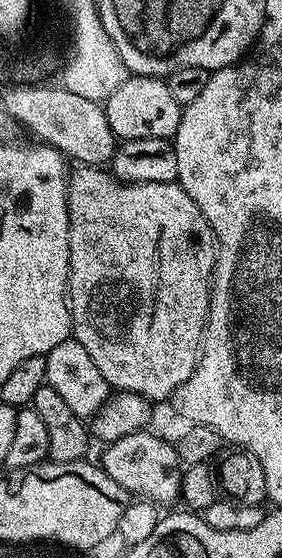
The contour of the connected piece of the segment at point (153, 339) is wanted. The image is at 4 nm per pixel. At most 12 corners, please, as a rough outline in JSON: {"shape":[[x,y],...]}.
{"shape":[[78,165],[73,338],[118,391],[198,364],[218,238],[178,182]]}

